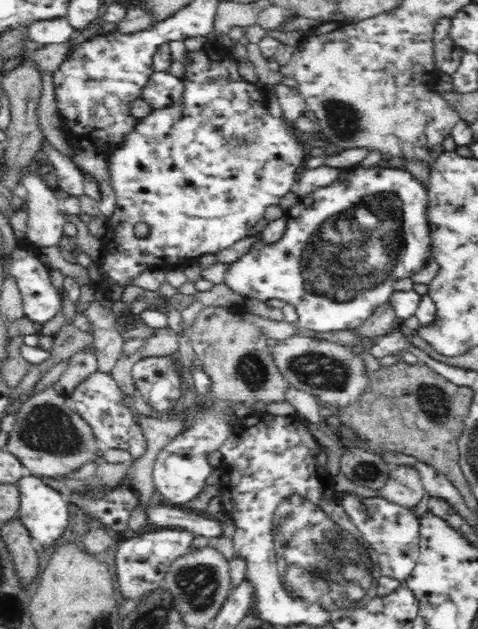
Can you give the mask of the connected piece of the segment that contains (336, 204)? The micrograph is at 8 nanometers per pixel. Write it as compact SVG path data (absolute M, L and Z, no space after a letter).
M357 166L344 168L344 173L336 182L328 187L320 187L312 193L301 196L290 209L286 210L286 229L276 243L268 244L258 239L250 253L236 259L225 278L225 284L233 291L240 293L244 299L254 298L260 301L279 299L287 304L294 305L298 312L300 327L328 333L330 331L344 331L345 329L356 329L366 319L370 319L378 307L389 302L393 295L393 284L398 279L412 279L418 273L426 269L432 257L432 228L428 220L428 190L424 184L416 181L416 178L408 171L398 168L359 169Z

